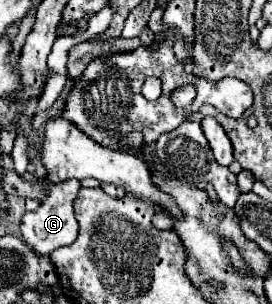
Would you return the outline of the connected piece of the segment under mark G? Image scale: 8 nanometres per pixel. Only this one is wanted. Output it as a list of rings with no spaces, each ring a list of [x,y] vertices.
[[[70,178],[68,182],[60,182],[54,184],[50,188],[50,196],[46,202],[42,202],[42,206],[36,212],[26,212],[22,216],[20,222],[20,230],[22,230],[22,238],[38,252],[38,254],[50,254],[52,250],[60,248],[60,246],[68,246],[76,240],[78,236],[78,222],[74,218],[74,206],[72,202],[76,200],[76,194],[80,190],[80,180]]]

